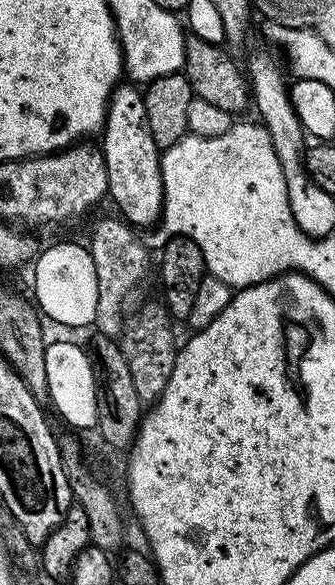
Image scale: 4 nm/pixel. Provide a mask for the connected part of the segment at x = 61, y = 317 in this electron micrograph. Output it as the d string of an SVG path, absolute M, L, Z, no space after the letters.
M57 242L54 246L49 246L45 251L36 255L33 266L33 294L37 297L36 305L40 313L46 319L54 318L57 322L69 326L72 322L97 321L97 305L99 304L99 280L95 280L95 260L91 260L88 245L77 242Z

